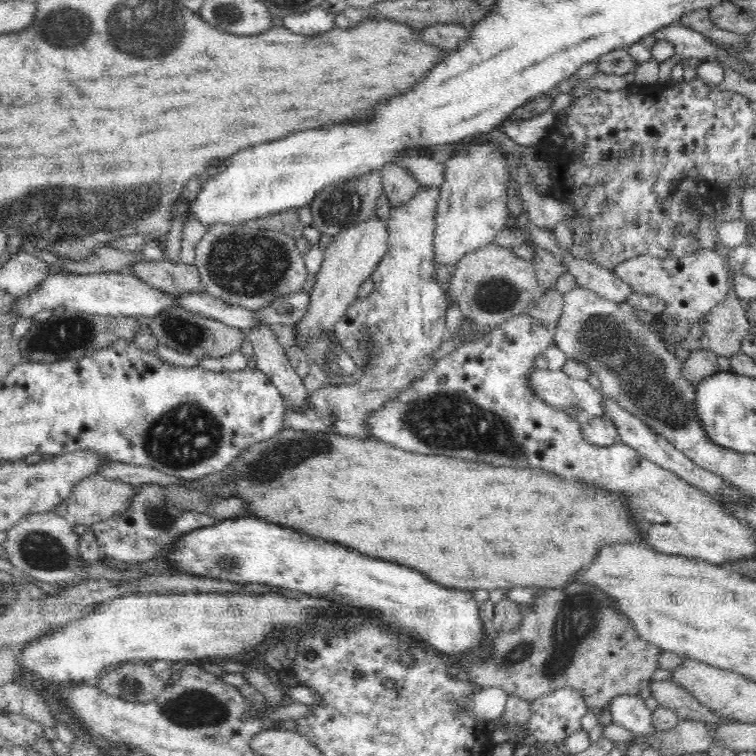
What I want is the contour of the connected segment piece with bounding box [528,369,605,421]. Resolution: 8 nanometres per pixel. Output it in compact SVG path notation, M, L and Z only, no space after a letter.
M536 369L530 374L528 385L530 385L531 391L542 402L556 409L564 411L568 407L578 407L582 421L605 416L605 408L603 407L605 397L602 391L593 388L586 380L574 380L574 378L570 378L568 374L564 374L563 370Z

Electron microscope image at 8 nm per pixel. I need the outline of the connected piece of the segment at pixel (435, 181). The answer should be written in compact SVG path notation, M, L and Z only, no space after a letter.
M403 155L394 158L390 163L406 167L423 187L439 188L444 182L445 163L436 162L432 157Z

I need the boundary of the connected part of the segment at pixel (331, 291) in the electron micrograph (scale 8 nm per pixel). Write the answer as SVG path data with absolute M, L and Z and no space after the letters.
M375 215L331 238L325 248L322 266L315 274L313 289L308 293L310 297L308 311L294 326L297 336L295 344L301 351L304 352L310 342L332 334L335 324L343 318L353 302L358 300L356 295L360 284L371 276L374 268L380 264L382 256L386 254L386 250L388 250L386 220Z

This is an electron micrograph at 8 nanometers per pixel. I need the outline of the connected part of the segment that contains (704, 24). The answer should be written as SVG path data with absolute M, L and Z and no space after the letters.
M698 9L686 15L682 15L676 24L696 30L706 36L711 41L718 43L722 47L733 46L737 50L746 50L746 39L744 35L736 34L727 30L722 30L714 25L712 19L708 16L709 9Z

